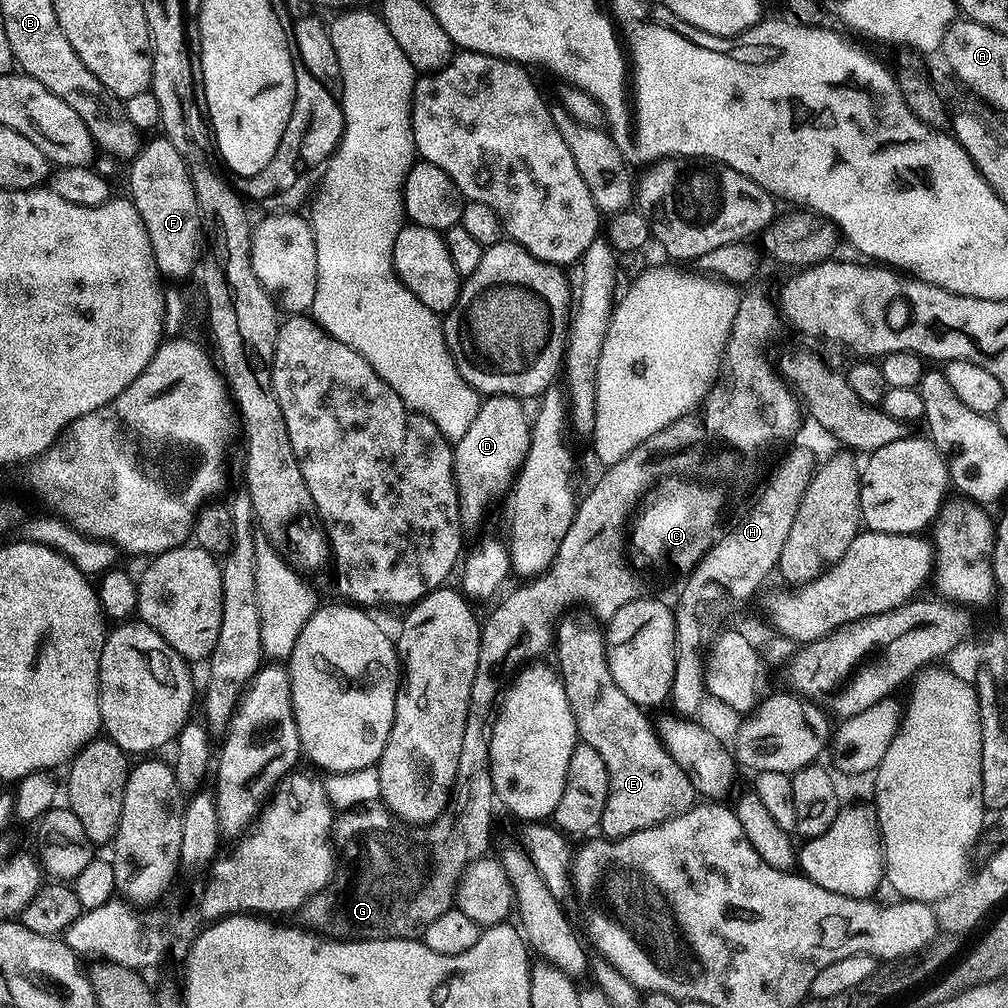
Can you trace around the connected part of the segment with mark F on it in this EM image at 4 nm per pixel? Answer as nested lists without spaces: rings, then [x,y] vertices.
[[[165,136],[148,139],[141,145],[130,165],[130,193],[135,208],[150,236],[156,266],[163,277],[182,278],[196,266],[198,240],[202,225],[194,198],[188,166]]]

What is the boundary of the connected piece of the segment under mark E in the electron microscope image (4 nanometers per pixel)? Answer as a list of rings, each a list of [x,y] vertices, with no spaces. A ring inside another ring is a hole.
[[[563,620],[554,628],[555,663],[559,668],[560,681],[566,686],[571,685],[573,676],[580,683],[576,688],[577,693],[574,688],[568,694],[570,708],[576,719],[576,731],[583,743],[594,746],[594,750],[602,754],[602,762],[606,762],[610,778],[608,801],[602,810],[599,835],[609,836],[607,839],[615,842],[640,830],[665,824],[674,816],[681,816],[687,808],[697,803],[696,787],[690,782],[688,773],[660,741],[659,731],[653,721],[652,724],[648,721],[649,713],[630,702],[630,698],[626,698],[626,693],[618,687],[618,682],[609,679],[606,686],[612,697],[608,704],[616,712],[604,712],[600,716],[596,708],[602,707],[604,700],[600,696],[592,697],[591,692],[602,691],[604,684],[600,680],[584,684],[588,680],[587,672],[595,664],[600,670],[607,669],[608,645],[605,633],[580,620]]]

